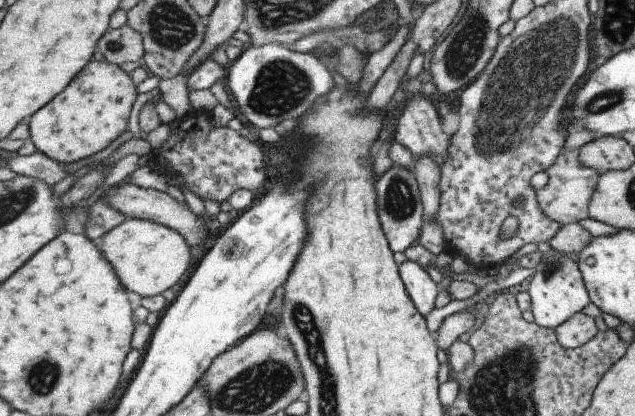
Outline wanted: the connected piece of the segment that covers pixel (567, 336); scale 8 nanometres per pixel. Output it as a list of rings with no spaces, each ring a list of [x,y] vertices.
[[[582,312],[570,315],[553,330],[559,345],[565,349],[573,349],[583,345],[586,341],[593,339],[593,336],[598,332],[593,318]]]

